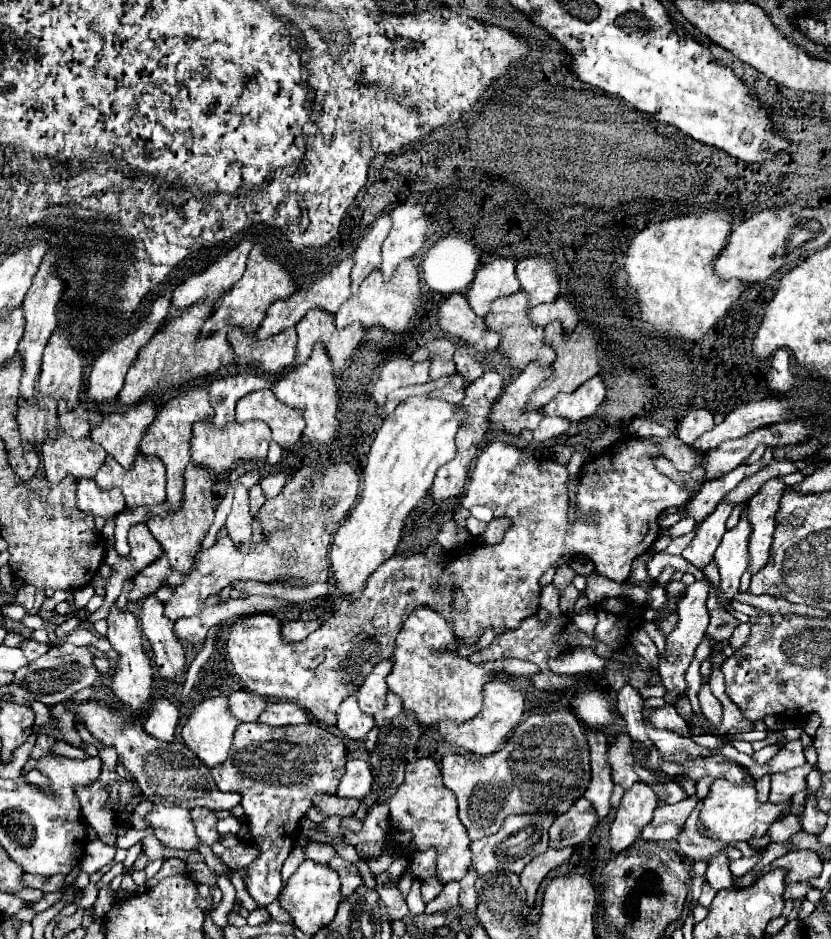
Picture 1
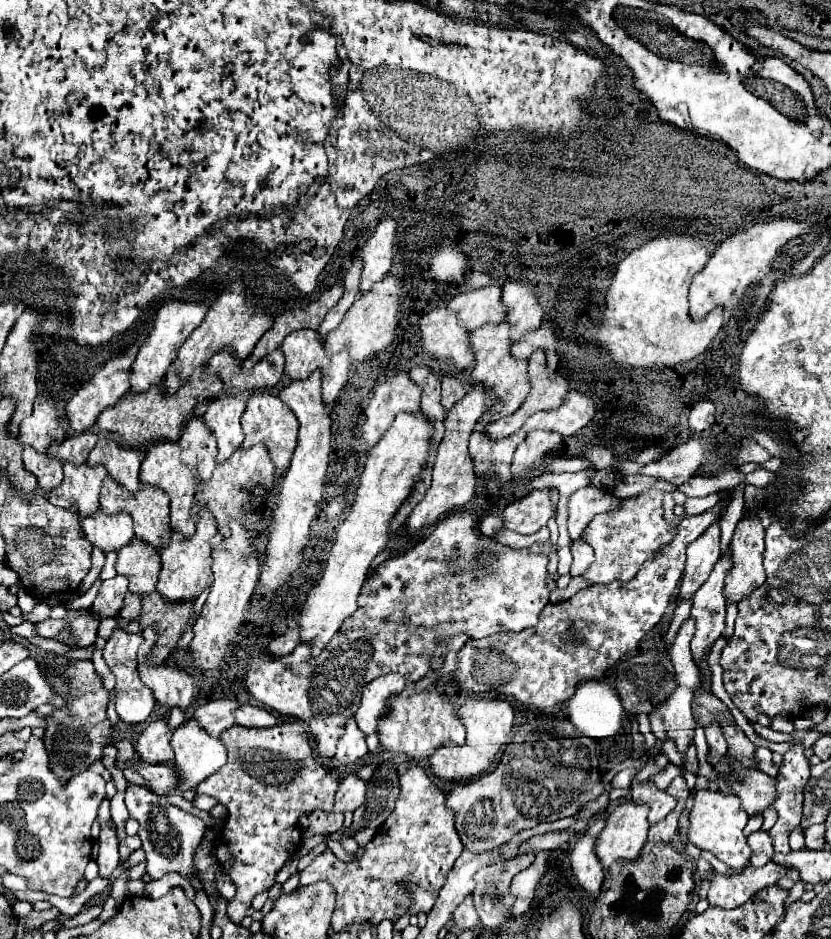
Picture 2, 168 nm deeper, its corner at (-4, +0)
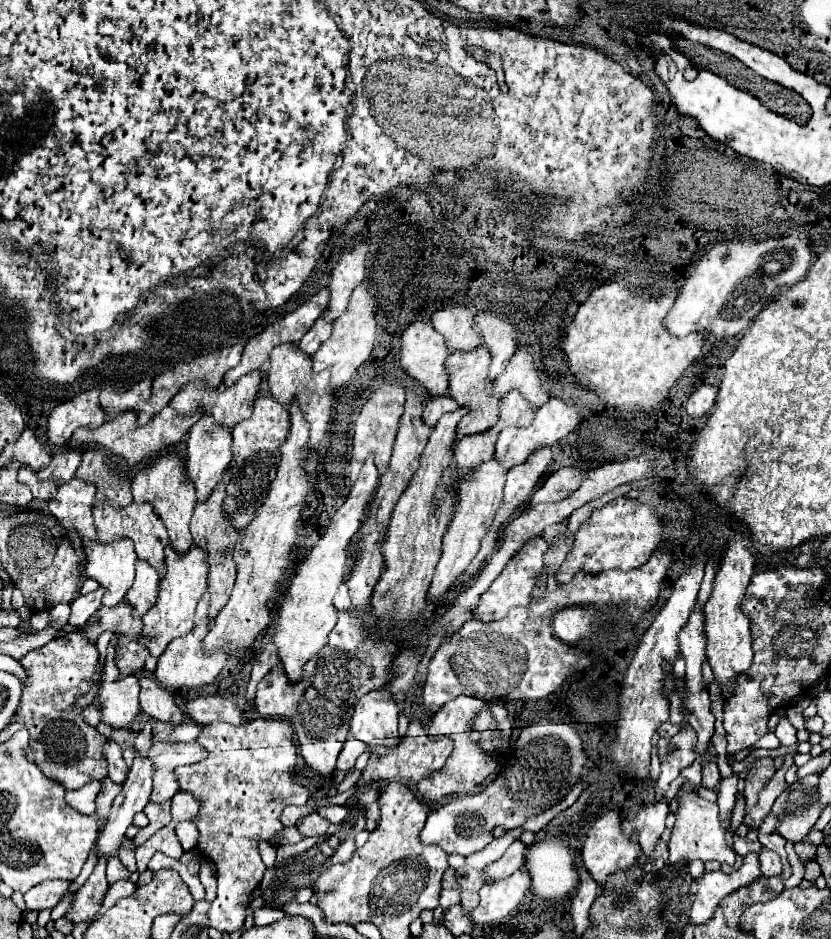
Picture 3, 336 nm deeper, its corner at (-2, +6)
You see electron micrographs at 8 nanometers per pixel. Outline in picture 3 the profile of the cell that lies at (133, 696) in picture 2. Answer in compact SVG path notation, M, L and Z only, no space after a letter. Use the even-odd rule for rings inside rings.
M114 636L108 644L108 656L102 674L102 686L96 696L96 706L102 710L100 722L112 728L126 728L138 714L140 684L138 678L118 678L118 668L114 664L114 644L120 636Z

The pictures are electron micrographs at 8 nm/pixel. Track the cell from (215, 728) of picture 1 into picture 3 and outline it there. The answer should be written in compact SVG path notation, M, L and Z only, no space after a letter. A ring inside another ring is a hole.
M156 742L148 752L148 760L154 764L150 802L162 804L178 792L178 784L174 784L176 766L194 764L204 758L206 758L206 750L198 742L186 742L186 744Z

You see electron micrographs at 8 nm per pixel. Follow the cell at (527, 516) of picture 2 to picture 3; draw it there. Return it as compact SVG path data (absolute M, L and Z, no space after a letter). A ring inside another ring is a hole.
M560 468L532 496L532 506L534 504L540 504L540 502L558 502L558 500L564 500L570 492L574 492L574 488L580 486L582 478L586 478L586 474L582 470Z

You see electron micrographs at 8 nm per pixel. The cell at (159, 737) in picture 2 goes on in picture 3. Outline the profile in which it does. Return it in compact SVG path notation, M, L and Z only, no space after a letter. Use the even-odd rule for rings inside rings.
M136 756L134 764L128 772L126 784L122 786L122 792L114 798L112 810L108 814L108 822L104 832L98 838L96 844L96 858L114 858L122 838L126 834L126 828L132 824L134 814L142 812L150 798L150 784L152 784L152 768L150 760Z

